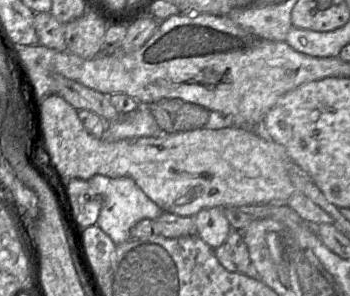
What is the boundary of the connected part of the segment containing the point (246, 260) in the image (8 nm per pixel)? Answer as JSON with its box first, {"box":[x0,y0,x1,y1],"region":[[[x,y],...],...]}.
{"box":[214,230,255,277],"region":[[[232,230],[225,242],[214,250],[220,264],[229,272],[255,277],[242,233]]]}

